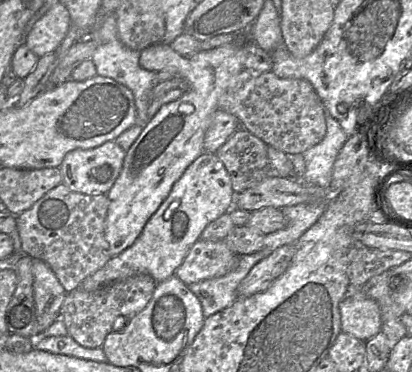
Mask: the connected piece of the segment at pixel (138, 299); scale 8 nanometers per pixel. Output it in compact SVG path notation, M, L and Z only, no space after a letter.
M138 274L112 282L92 292L75 289L67 294L59 319L65 324L68 335L79 345L88 349L101 348L108 334L122 331L127 321L147 306L156 285L151 276Z

